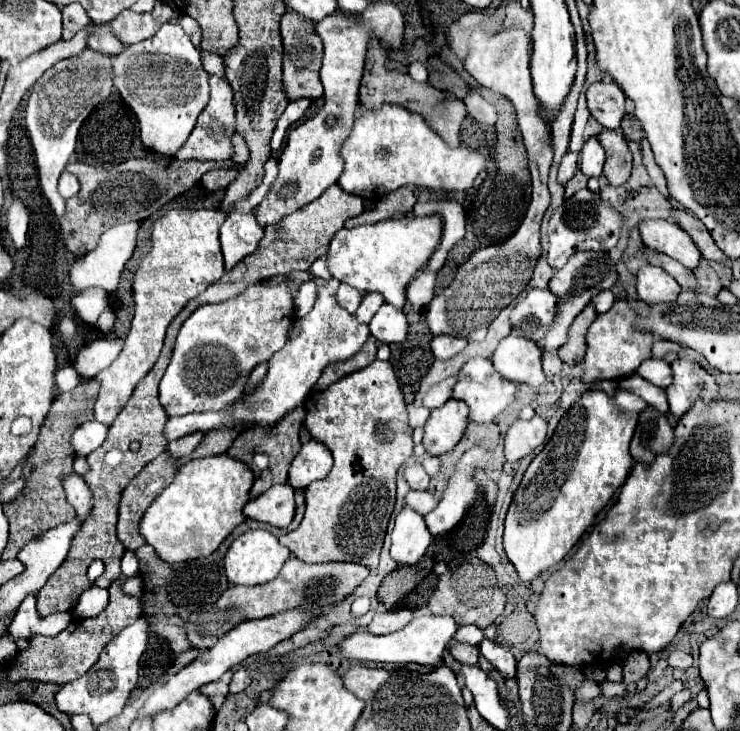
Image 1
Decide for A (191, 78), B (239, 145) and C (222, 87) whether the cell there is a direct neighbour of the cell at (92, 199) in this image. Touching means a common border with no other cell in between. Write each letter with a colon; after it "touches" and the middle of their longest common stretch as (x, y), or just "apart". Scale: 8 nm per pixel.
A: touches (162, 154)
B: touches (234, 163)
C: touches (200, 160)

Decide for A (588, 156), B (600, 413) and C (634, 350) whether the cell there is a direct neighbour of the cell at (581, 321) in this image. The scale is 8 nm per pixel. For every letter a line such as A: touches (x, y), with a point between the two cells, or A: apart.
A: apart
B: apart
C: touches (585, 338)

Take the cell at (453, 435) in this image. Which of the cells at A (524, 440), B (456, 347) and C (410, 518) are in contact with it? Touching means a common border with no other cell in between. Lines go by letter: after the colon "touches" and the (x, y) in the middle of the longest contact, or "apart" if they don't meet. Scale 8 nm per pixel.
A: apart
B: apart
C: apart

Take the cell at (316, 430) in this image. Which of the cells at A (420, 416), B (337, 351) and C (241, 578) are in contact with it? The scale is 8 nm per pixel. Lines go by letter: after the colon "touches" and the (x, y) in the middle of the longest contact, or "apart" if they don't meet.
A: touches (407, 419)
B: touches (306, 397)
C: touches (285, 546)

